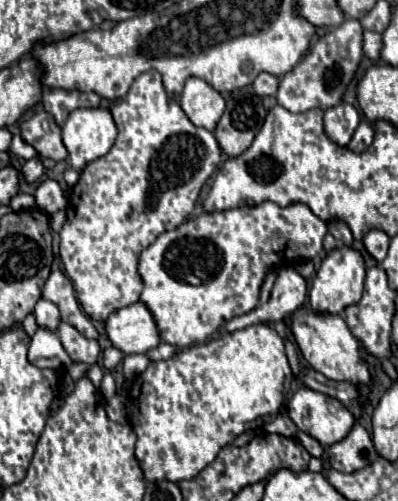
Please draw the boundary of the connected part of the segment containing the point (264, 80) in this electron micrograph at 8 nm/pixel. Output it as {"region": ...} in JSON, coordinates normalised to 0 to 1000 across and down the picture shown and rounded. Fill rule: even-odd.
{"region":[[[653,146],[653,150],[643,154],[643,162],[638,162],[638,182],[643,182],[648,190],[693,190],[698,166],[704,166],[698,154],[688,154],[688,150],[678,150],[678,146]]]}

